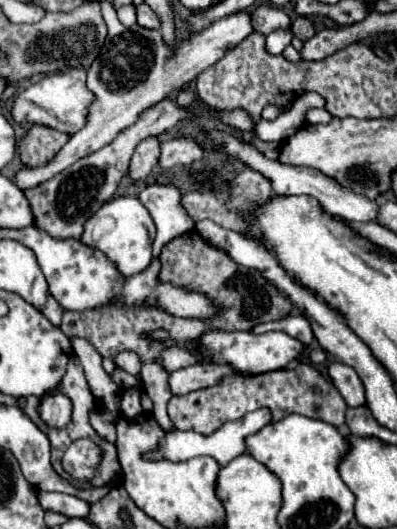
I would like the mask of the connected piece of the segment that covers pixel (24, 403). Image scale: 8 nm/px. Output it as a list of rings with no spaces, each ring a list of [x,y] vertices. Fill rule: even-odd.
[[[29,396],[29,398],[19,398],[19,408],[37,424],[37,426],[41,426],[41,420],[39,420],[39,414],[35,412],[37,410],[37,406],[39,406],[39,400],[41,398],[35,398],[35,396]]]

